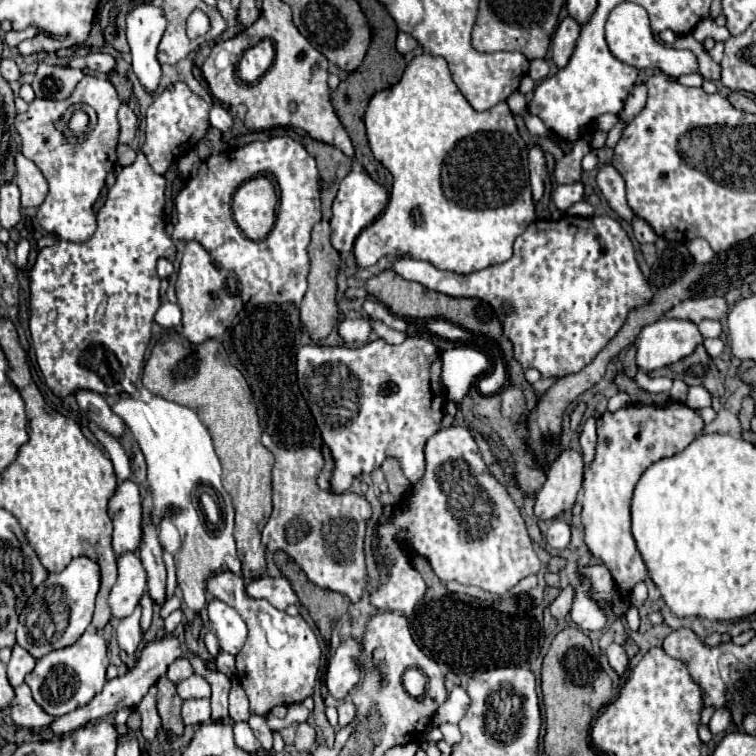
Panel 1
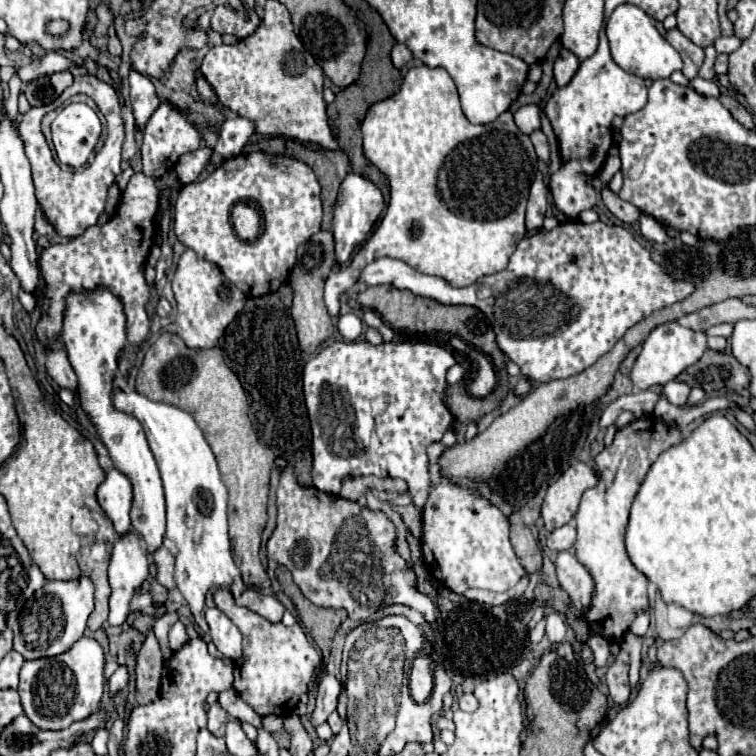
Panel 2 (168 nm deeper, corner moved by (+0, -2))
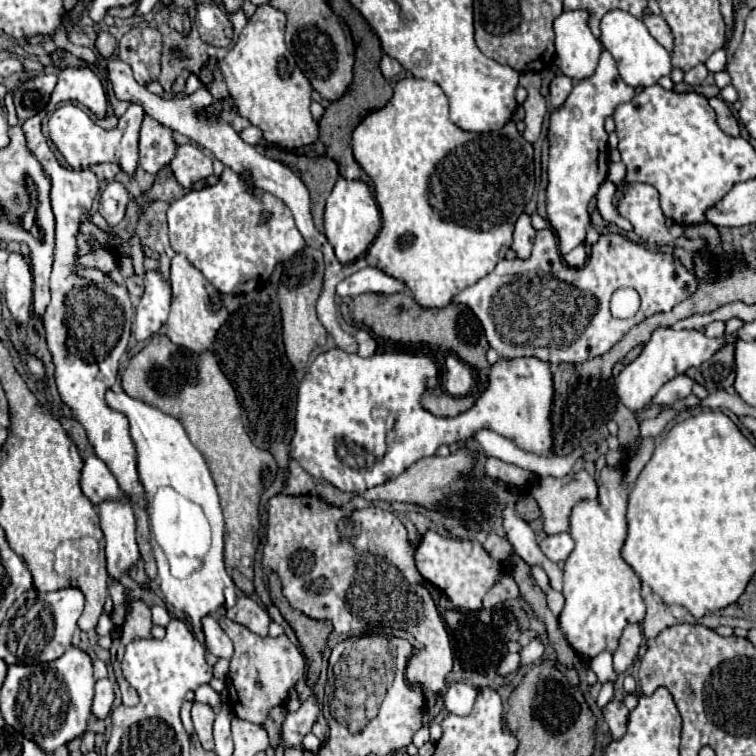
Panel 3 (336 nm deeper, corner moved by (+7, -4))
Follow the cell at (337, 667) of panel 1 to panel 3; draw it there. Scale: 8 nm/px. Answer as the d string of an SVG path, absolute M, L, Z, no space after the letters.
M314 697L304 701L298 711L288 711L288 715L282 723L282 729L280 729L282 747L284 749L300 747L304 735L312 731L312 725L318 719L318 715L320 715L320 707Z

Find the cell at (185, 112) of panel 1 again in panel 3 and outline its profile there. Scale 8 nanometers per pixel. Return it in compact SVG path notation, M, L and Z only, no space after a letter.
M146 115L140 129L140 167L148 173L158 173L170 163L174 151L176 143L172 131Z

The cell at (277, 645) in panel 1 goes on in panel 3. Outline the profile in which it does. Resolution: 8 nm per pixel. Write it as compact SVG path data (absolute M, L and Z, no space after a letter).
M220 617L220 627L234 643L234 655L230 659L230 673L228 673L228 695L230 707L236 717L262 725L268 711L276 705L286 705L288 691L296 685L296 681L304 675L304 657L290 643L286 635L280 637L258 637L246 627L238 627L238 623L230 623L230 619Z

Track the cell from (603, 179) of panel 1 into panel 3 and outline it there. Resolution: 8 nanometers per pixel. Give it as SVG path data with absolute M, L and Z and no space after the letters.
M610 163L608 167L608 179L618 185L626 177L626 165L624 163Z

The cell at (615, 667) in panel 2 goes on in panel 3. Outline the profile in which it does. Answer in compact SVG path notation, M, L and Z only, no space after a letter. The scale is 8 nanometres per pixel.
M610 701L606 707L604 707L604 719L610 727L610 733L612 733L612 739L618 741L624 737L626 733L626 725L628 725L628 709L624 703L620 701Z

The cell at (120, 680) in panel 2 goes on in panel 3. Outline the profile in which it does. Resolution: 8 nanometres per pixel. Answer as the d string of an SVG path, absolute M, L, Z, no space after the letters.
M108 679L96 681L96 693L94 693L94 703L92 703L92 715L96 719L106 719L112 711L114 705L114 687Z

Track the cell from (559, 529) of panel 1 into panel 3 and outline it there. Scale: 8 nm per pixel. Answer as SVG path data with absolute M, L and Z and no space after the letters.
M562 533L562 535L550 535L546 537L542 543L540 543L540 549L542 553L554 561L554 563L562 563L568 559L568 555L572 553L574 549L574 539L568 535L568 533Z

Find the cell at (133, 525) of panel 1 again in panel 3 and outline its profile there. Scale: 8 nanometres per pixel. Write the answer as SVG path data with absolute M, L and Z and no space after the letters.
M90 455L84 459L82 471L80 471L80 487L94 505L102 503L102 499L110 499L110 495L120 495L118 481L114 479L106 463L96 455Z

